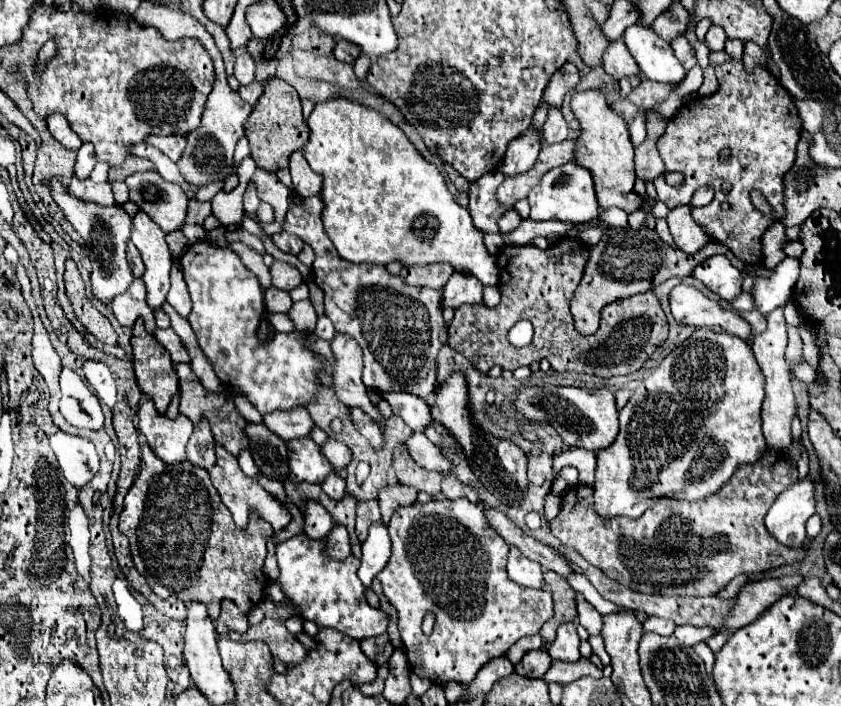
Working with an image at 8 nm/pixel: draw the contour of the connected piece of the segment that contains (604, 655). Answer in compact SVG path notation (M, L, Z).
M601 635L589 637L589 643L591 643L591 647L593 647L593 653L595 653L595 655L601 659L601 663L603 663L603 665L609 665L610 657L607 651L605 651L603 637L601 637Z

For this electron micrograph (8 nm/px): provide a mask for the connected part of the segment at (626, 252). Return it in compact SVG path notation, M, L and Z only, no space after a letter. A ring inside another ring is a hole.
M629 227L609 231L595 247L589 251L589 261L583 269L583 279L575 291L575 297L571 301L571 313L575 319L575 327L581 335L591 335L599 327L599 311L623 297L631 297L635 293L645 293L653 289L655 285L671 279L671 277L687 277L693 273L693 269L703 263L711 255L725 255L732 265L740 271L744 269L745 263L736 257L727 247L710 241L697 253L689 255L681 249L671 249L667 247L655 231L649 231L647 227L641 227L637 231L631 231Z

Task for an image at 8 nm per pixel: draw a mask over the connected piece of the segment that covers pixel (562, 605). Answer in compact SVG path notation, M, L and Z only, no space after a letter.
M547 571L545 583L547 583L549 591L553 593L553 601L555 601L555 615L541 627L543 647L549 647L555 639L557 627L561 623L577 619L577 603L575 603L575 591L569 587L565 577L557 575L555 571Z

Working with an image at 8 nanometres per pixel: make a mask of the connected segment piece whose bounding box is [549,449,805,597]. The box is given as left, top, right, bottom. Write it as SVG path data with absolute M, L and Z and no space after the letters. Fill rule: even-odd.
M767 449L763 457L755 465L741 465L731 481L715 493L715 497L709 497L707 501L689 503L689 501L657 501L651 509L647 509L645 515L639 519L625 519L625 517L611 517L603 519L597 515L591 495L591 485L577 485L569 487L561 501L559 515L549 523L551 533L567 547L573 547L585 561L599 567L607 577L621 581L621 585L639 591L639 593L657 593L657 595L691 595L691 597L705 597L715 595L721 589L727 587L727 583L739 575L759 575L765 569L779 567L785 563L793 563L803 559L803 549L783 549L765 529L765 513L775 503L775 499L789 489L797 481L797 469L787 463L787 455L775 453ZM677 571L687 571L687 581L679 579Z

